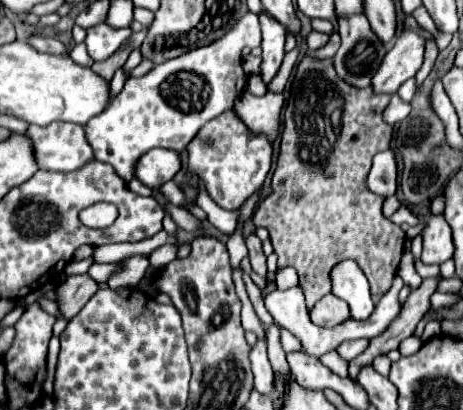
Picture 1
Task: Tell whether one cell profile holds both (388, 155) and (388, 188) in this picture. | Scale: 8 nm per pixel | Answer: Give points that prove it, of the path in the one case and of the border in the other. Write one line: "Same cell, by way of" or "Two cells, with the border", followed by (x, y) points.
Same cell, by way of (390, 172)

